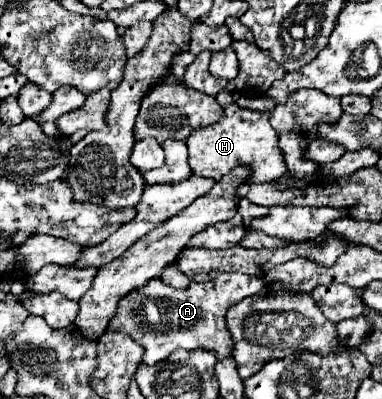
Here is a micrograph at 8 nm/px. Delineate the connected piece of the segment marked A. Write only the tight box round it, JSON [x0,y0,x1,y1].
[107,272,265,364]

